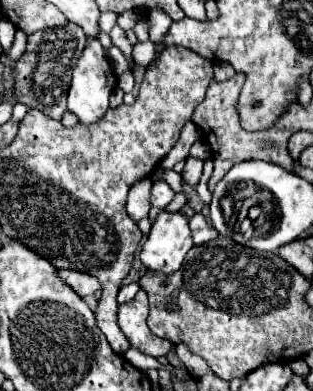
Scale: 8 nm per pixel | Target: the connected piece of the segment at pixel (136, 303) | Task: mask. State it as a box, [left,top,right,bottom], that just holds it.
[117,290,173,358]

